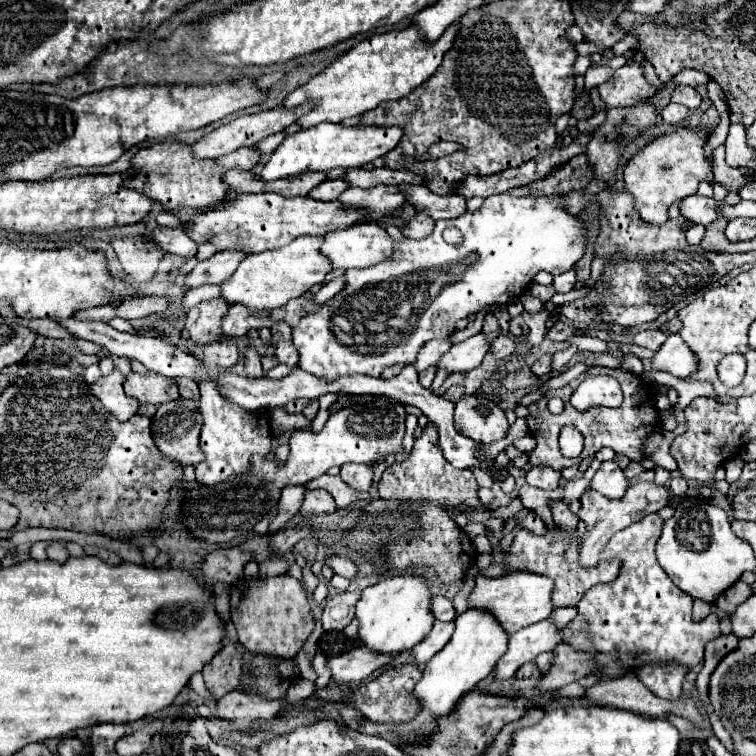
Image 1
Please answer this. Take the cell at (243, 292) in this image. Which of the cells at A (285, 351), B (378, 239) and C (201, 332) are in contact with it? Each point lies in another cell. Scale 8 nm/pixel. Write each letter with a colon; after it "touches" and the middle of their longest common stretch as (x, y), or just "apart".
A: apart
B: touches (324, 254)
C: touches (225, 301)

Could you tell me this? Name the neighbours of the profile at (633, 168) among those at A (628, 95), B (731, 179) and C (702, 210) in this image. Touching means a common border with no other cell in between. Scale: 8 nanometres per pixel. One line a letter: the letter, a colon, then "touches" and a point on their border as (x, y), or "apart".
A: apart
B: touches (713, 167)
C: touches (688, 196)

